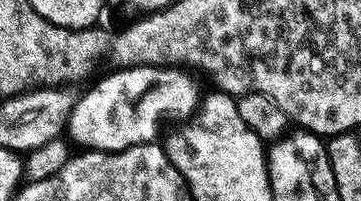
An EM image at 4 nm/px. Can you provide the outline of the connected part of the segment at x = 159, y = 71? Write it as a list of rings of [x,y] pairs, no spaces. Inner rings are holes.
[[[141,65],[131,69],[120,69],[110,71],[107,77],[102,77],[86,94],[75,100],[74,107],[70,113],[68,134],[69,140],[82,145],[86,151],[101,151],[103,153],[115,153],[121,149],[127,149],[133,145],[144,145],[155,140],[158,133],[158,120],[161,117],[189,118],[190,114],[197,108],[200,92],[194,86],[194,81],[189,72],[178,67],[163,67],[160,65]]]

